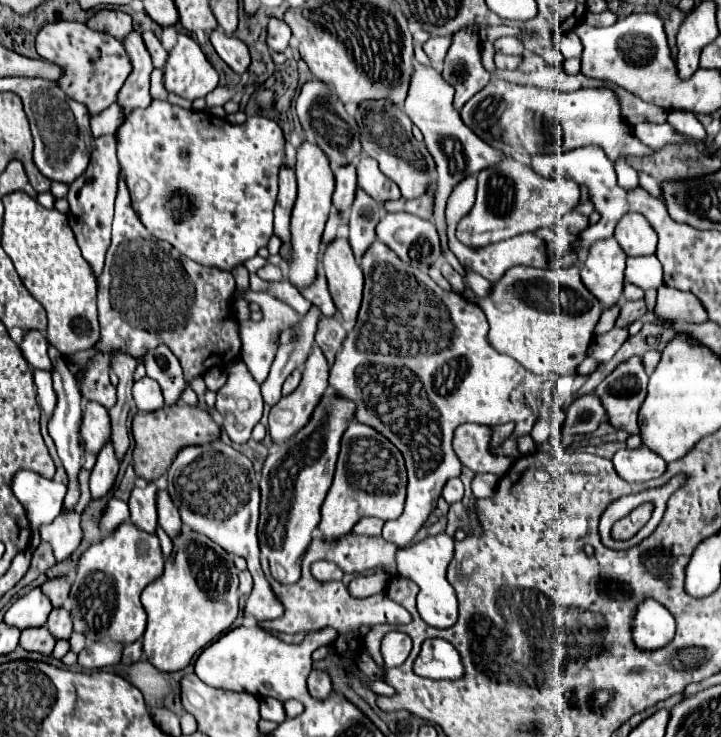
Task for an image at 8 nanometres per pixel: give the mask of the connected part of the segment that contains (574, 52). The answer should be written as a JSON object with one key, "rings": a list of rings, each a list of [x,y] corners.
{"rings":[[[568,33],[566,35],[568,37],[568,45],[566,45],[566,57],[580,57],[580,53],[582,53],[582,47],[580,47],[580,41],[576,39],[576,35],[574,33]]]}

